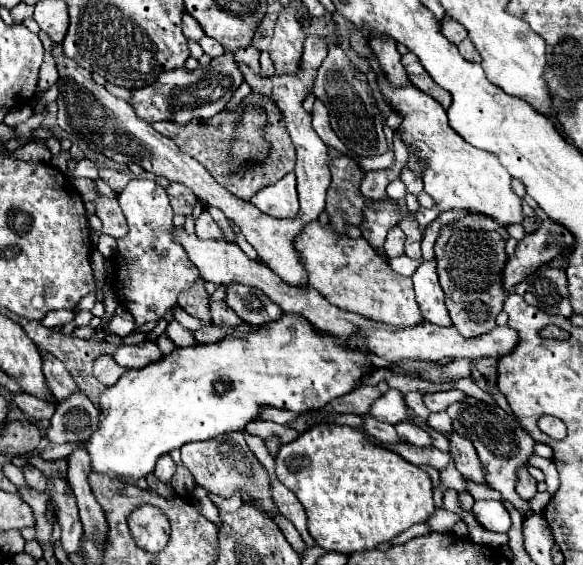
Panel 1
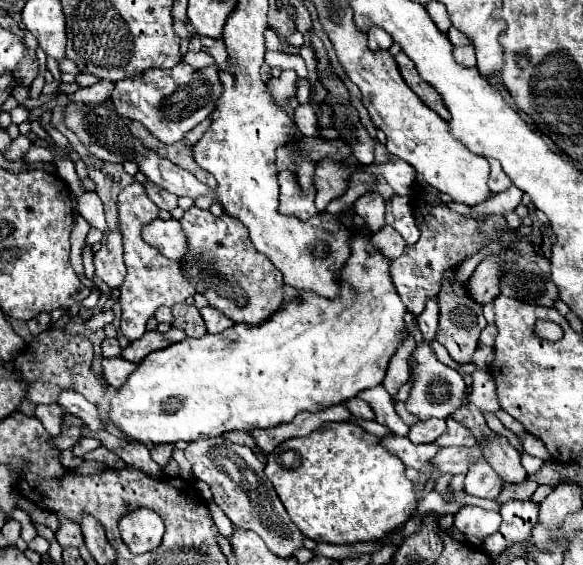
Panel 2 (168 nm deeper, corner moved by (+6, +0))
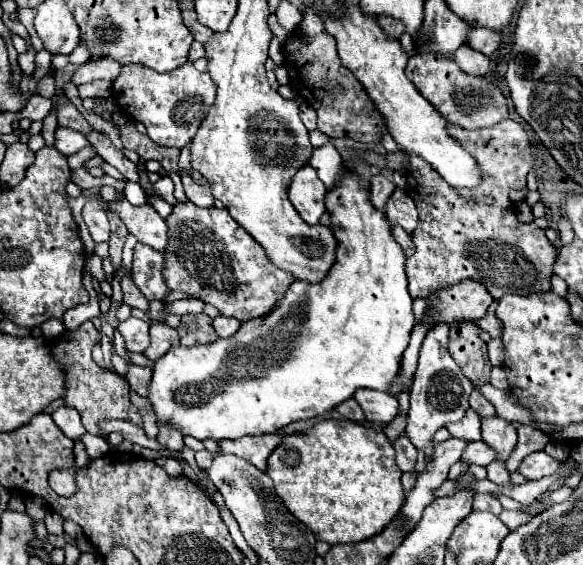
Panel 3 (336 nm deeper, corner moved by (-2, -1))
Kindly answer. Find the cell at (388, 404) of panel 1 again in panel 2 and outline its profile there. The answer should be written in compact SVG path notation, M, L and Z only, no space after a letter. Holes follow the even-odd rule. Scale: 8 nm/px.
M353 397L349 401L345 401L345 407L351 411L351 415L359 417L359 419L373 419L373 411L369 409L369 405L365 405L365 401L361 401L359 397Z

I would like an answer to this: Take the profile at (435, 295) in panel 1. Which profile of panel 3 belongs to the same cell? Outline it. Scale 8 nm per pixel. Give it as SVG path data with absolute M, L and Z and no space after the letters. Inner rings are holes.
M443 322L435 324L427 332L419 352L419 366L411 386L411 408L409 408L409 424L405 428L405 434L415 444L415 448L425 450L427 458L433 454L433 444L431 444L433 434L445 424L459 422L463 418L463 414L469 408L469 394L473 392L473 384L465 378L465 374L461 374L461 368L447 352L447 336L449 336L449 326Z

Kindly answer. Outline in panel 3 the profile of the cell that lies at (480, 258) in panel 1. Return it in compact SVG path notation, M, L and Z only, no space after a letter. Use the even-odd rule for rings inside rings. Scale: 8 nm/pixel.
M477 322L449 324L449 354L459 364L461 372L473 382L489 382L491 362L487 358L487 344L479 338L481 328Z

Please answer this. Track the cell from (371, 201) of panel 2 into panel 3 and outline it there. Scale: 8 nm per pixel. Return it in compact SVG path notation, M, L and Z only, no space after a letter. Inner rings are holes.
M383 176L371 178L371 192L369 192L371 204L373 204L377 210L385 212L385 202L387 202L389 196L393 194L393 190L395 190L395 184L389 182L387 178L383 178Z

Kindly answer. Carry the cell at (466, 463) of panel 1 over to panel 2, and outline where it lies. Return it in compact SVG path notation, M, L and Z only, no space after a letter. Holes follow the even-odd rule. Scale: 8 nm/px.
M447 419L447 429L445 429L445 433L435 441L437 445L441 445L441 447L451 447L451 445L461 445L461 447L469 447L469 445L475 445L477 443L477 439L473 437L473 433L465 427L465 425L461 425L461 423L457 423L455 419Z

